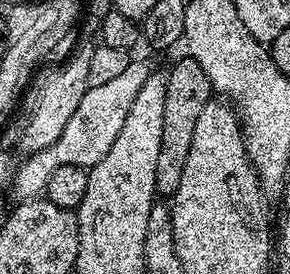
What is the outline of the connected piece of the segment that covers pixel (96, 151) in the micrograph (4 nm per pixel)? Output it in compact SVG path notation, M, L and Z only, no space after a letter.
M130 61L118 77L105 81L103 85L89 87L82 97L82 102L78 104L78 109L74 109L73 115L70 116L70 121L66 121L66 129L62 129L62 137L58 137L58 141L54 141L46 149L27 156L23 160L25 163L17 169L16 191L20 197L39 196L46 181L50 181L51 175L54 174L54 169L62 165L78 165L90 169L95 163L102 161L102 157L110 153L110 145L114 145L148 74L150 67L146 64Z

